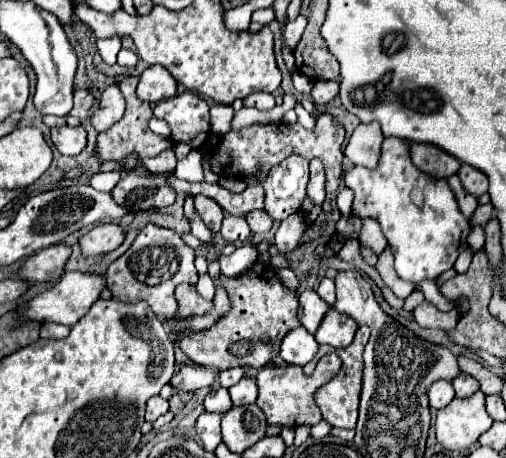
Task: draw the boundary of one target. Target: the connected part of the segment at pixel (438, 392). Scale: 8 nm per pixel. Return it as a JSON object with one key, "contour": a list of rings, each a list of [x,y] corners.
{"contour":[[[437,380],[431,388],[429,388],[429,404],[433,410],[439,410],[443,406],[447,406],[453,398],[455,398],[455,392],[453,392],[453,386],[449,380]]]}

